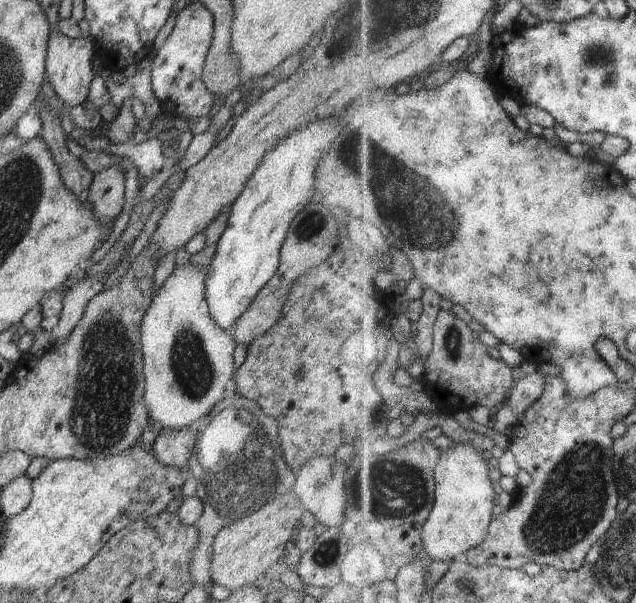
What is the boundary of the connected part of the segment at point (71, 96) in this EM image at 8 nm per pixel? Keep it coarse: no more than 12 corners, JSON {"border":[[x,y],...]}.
{"border":[[50,31],[45,76],[66,107],[97,72],[90,37]]}

